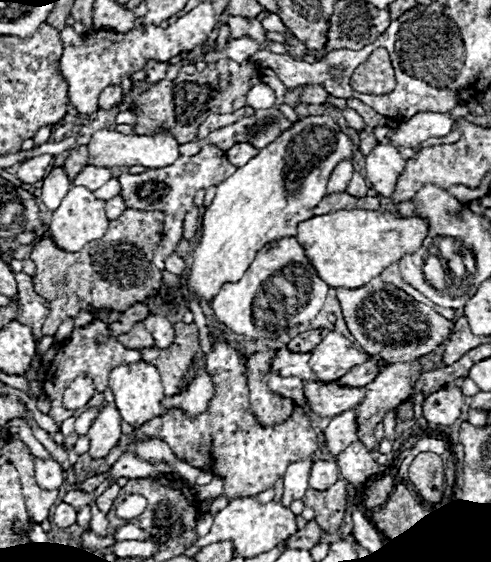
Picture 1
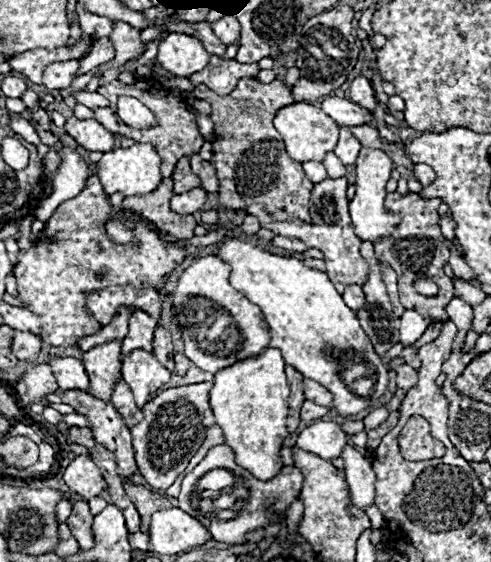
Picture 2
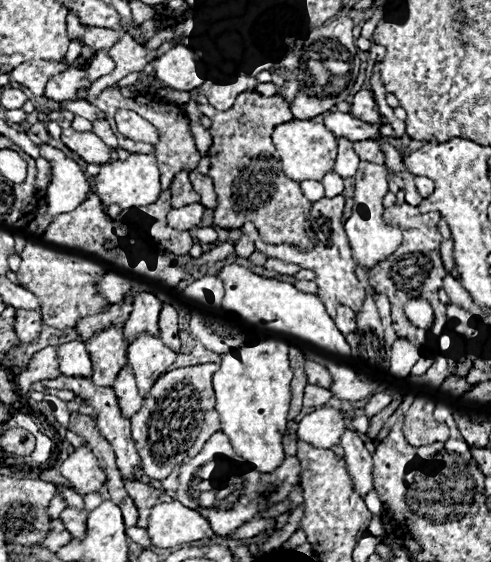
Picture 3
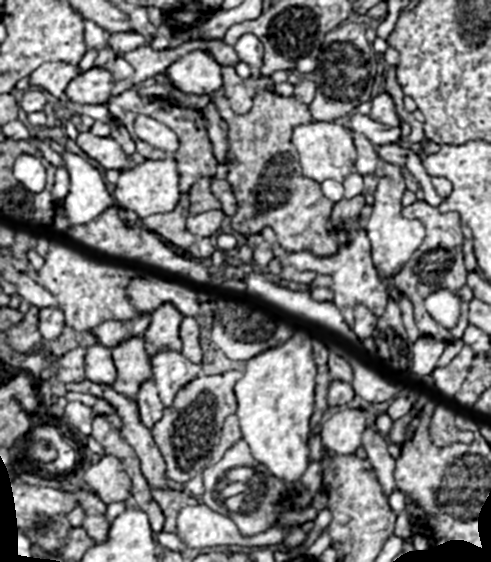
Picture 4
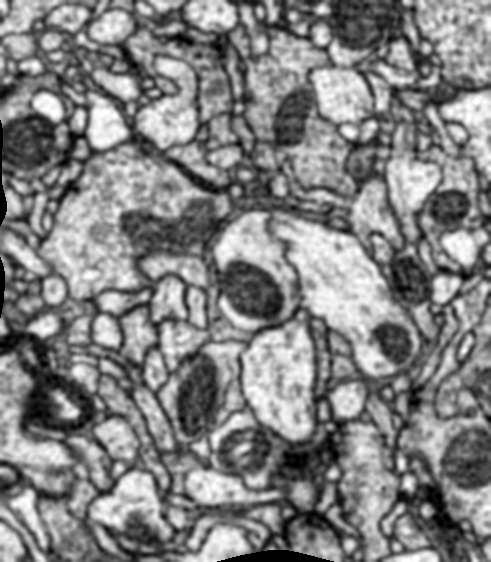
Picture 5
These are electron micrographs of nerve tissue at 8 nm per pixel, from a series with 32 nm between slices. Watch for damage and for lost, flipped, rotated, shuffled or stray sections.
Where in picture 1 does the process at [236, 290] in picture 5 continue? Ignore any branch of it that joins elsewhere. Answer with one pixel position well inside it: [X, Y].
[281, 289]

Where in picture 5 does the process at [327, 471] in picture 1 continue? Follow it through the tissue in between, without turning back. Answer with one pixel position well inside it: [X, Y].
[55, 292]

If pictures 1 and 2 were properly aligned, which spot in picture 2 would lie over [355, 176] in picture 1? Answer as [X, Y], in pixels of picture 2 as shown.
[320, 411]

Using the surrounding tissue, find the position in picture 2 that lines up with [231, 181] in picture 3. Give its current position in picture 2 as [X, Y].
[234, 165]

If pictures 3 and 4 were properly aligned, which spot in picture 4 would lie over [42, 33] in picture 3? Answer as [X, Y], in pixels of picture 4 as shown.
[60, 35]

